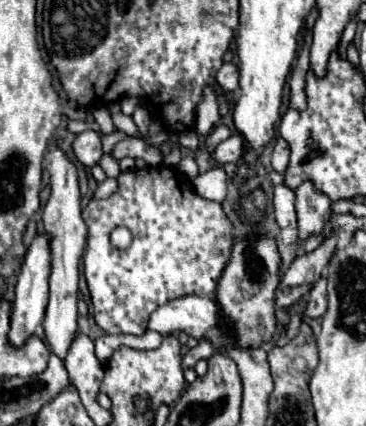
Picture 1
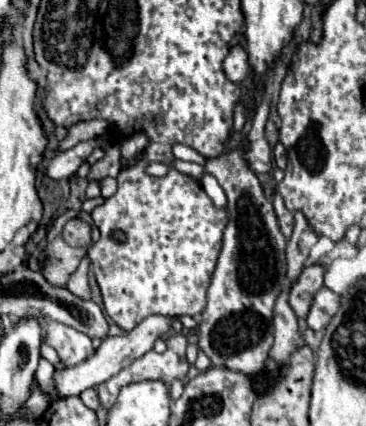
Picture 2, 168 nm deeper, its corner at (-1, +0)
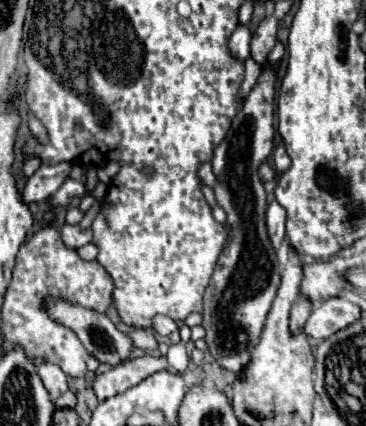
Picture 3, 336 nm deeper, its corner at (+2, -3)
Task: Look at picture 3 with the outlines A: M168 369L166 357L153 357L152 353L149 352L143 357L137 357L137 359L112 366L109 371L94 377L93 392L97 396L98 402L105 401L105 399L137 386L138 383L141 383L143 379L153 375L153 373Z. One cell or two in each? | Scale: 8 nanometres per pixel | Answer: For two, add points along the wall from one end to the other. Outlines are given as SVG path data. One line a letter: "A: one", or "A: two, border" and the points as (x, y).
A: one

